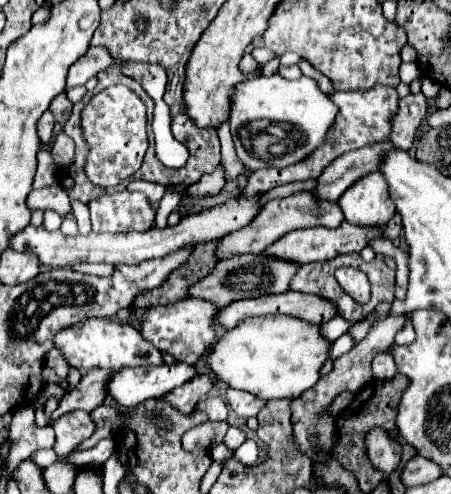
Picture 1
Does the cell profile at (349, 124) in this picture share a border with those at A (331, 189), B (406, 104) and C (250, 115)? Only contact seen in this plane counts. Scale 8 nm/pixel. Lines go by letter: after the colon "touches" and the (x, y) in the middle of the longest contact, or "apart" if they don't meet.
A: touches (349, 151)
B: touches (392, 118)
C: touches (314, 149)

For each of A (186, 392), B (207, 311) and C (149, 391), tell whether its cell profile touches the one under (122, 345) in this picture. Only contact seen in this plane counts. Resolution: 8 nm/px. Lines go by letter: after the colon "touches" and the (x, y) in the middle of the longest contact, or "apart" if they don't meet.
A: apart
B: touches (147, 340)
C: touches (138, 366)

